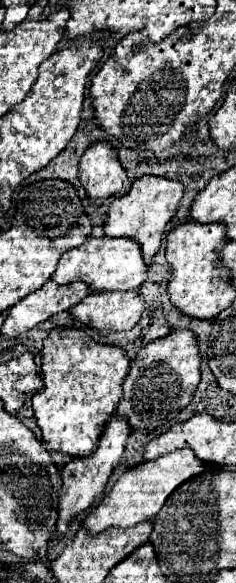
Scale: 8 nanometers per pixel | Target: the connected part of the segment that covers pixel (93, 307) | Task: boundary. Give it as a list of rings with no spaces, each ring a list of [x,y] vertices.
[[[98,292],[70,308],[70,314],[96,330],[130,330],[146,304],[138,292]]]

